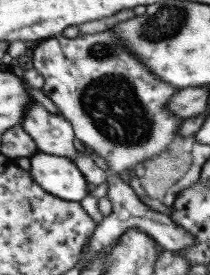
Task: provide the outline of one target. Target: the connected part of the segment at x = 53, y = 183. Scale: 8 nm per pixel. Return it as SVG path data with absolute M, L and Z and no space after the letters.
M38 152L30 157L30 174L45 191L69 202L81 202L87 193L87 178L74 161Z

